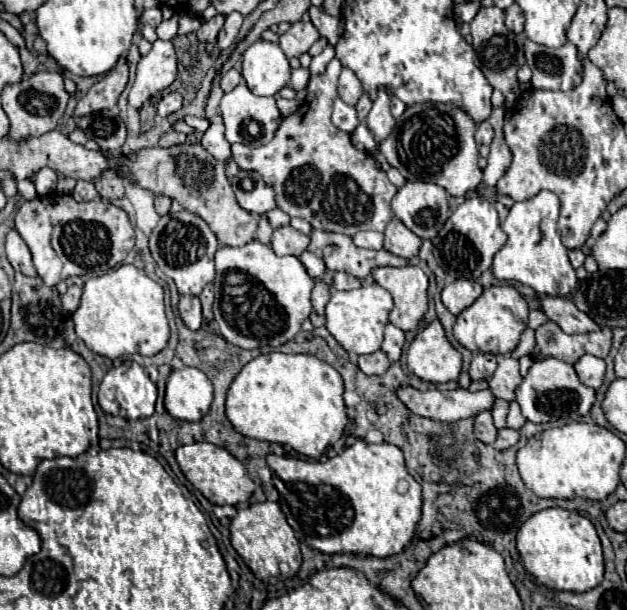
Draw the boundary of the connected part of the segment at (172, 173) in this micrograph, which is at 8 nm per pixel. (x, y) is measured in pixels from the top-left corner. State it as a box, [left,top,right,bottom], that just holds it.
[128,143,258,247]

